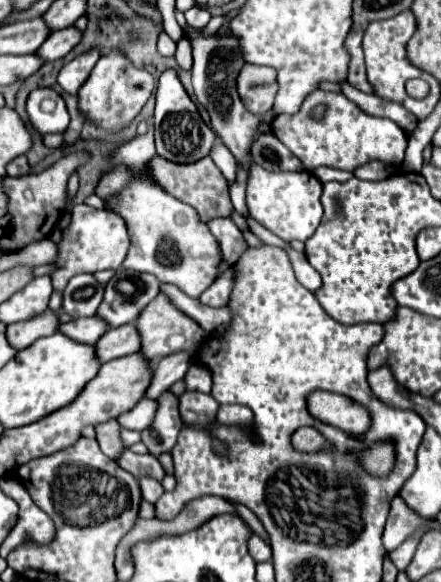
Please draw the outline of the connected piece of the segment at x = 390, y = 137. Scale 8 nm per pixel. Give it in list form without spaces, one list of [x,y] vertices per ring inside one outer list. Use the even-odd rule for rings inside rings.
[[[313,91],[299,111],[299,115],[277,115],[273,119],[273,133],[283,145],[287,145],[293,155],[297,155],[305,171],[315,171],[317,167],[333,167],[343,171],[355,171],[355,167],[379,159],[385,163],[399,163],[405,157],[407,135],[405,131],[385,117],[373,117],[361,111],[345,95],[329,91]],[[315,105],[325,105],[327,113],[321,121],[309,117]]]

